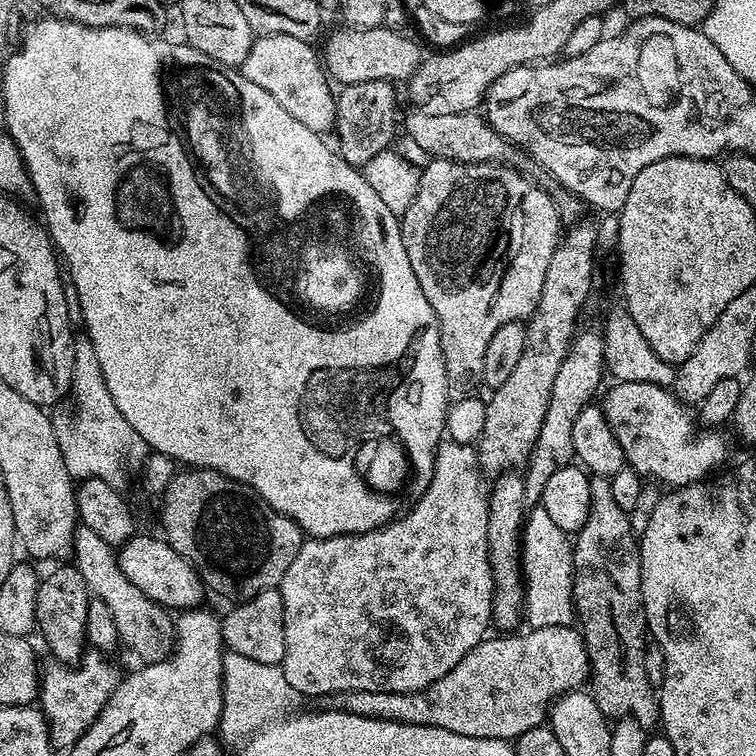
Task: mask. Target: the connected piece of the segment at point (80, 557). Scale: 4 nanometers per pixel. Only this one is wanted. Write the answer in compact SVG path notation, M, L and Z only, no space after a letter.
M80 526L72 536L70 556L71 559L76 559L73 560L74 567L78 574L82 574L89 593L110 606L110 614L114 614L114 626L118 626L120 644L128 647L144 664L157 664L160 660L167 660L176 647L173 613L146 598L146 594L142 594L142 590L138 590L138 586L134 586L134 582L130 582L126 574L122 574L113 545L102 542L102 538L94 534L94 530Z

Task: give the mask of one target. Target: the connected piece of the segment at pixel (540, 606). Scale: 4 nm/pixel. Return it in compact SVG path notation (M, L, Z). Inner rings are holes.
M542 506L527 513L522 529L522 571L524 573L524 615L529 629L542 626L569 626L574 620L572 582L574 540L559 528Z

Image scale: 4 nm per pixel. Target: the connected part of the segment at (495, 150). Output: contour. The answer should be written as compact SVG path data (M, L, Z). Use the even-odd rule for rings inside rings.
M412 110L402 126L408 135L426 150L429 158L434 160L453 160L459 164L506 164L515 165L516 159L522 156L521 149L504 137L499 136L488 125L487 119L479 111L451 112L450 114L434 114L430 110Z

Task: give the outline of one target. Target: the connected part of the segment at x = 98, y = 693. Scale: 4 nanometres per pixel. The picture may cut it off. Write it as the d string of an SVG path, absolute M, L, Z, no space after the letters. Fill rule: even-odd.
M88 650L75 666L52 662L49 663L49 668L43 669L38 708L48 721L49 738L54 749L73 748L78 738L82 738L82 734L86 734L88 727L98 718L110 694L114 694L117 684L120 683L122 672L119 672L104 656L107 655L103 651Z

